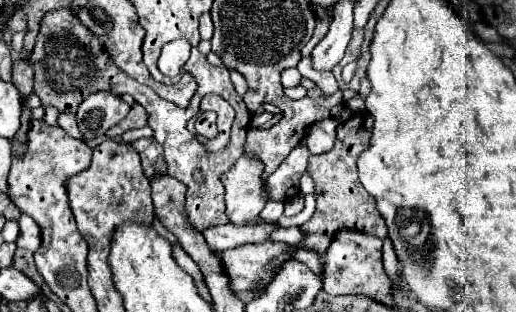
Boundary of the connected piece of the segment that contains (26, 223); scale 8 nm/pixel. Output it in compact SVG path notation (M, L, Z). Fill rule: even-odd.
M21 216L17 222L19 222L17 246L35 252L39 248L39 226L35 226L35 220L31 216Z

